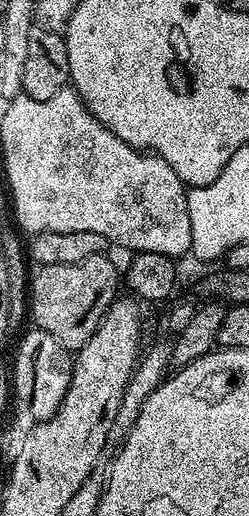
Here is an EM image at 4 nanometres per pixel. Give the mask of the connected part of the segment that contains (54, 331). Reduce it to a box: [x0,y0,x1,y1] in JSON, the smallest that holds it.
[32,254,122,349]

